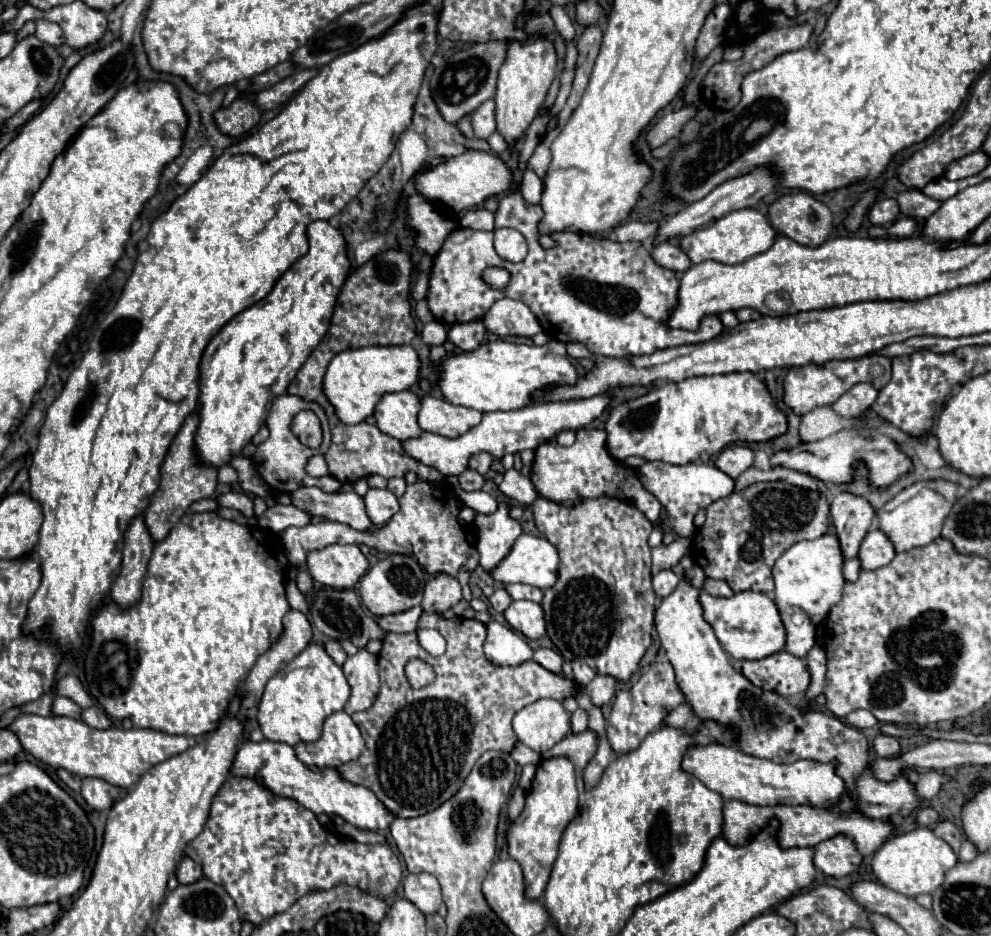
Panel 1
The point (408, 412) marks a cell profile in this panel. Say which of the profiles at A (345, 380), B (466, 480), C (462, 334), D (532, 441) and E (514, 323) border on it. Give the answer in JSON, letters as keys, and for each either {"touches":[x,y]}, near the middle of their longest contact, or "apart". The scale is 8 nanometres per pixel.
{"A":{"touches":[387,393]},"B":"apart","C":"apart","D":{"touches":[412,437]},"E":"apart"}

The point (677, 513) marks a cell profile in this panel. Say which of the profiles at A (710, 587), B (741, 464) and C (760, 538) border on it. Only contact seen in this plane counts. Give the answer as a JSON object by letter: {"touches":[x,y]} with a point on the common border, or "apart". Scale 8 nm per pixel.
{"A":"apart","B":{"touches":[722,470]},"C":{"touches":[720,499]}}

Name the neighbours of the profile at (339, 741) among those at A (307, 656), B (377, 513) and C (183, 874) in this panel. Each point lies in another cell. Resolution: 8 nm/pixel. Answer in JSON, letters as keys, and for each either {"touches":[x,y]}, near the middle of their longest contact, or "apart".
{"A":{"touches":[325,719]},"B":"apart","C":"apart"}

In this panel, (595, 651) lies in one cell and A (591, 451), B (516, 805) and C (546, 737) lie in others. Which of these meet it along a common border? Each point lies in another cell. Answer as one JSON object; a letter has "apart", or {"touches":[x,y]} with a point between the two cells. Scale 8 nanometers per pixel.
{"A":{"touches":[597,497]},"B":"apart","C":"apart"}

